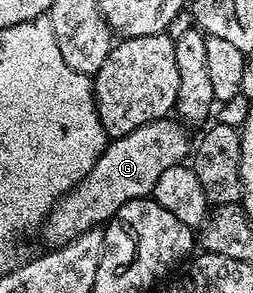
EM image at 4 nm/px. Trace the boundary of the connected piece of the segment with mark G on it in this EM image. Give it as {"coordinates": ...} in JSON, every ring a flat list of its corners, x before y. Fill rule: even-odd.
{"coordinates":[[167,117,143,124,143,128,127,132,127,136,112,139,83,181,53,203,43,222,45,238,50,242,48,245,53,248,63,246,77,235,108,223,123,204,150,197,155,180,159,180,167,168,182,165,190,157,191,138,189,142,184,129,186,127,180,121]]}

